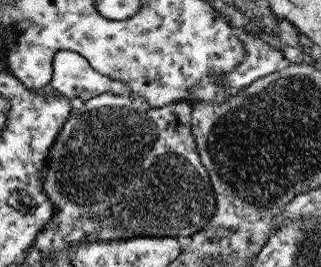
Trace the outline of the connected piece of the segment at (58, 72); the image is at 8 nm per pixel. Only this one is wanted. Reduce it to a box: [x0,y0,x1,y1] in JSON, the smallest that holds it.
[51,50,132,101]

